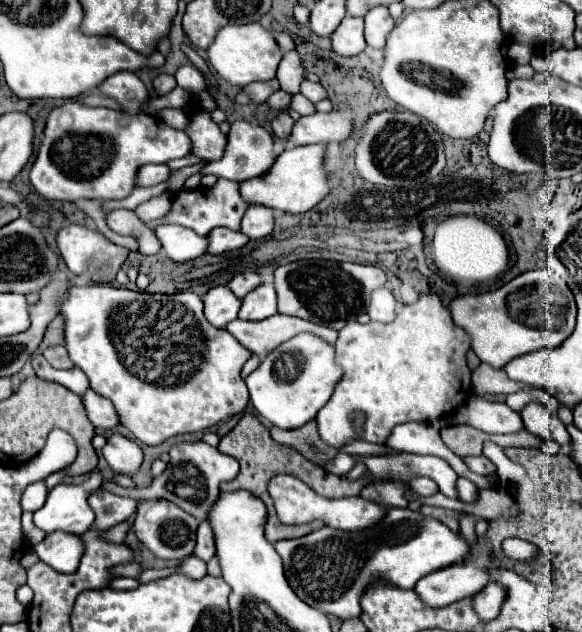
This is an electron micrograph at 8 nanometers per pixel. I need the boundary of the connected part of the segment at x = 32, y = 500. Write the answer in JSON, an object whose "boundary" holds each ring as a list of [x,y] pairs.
{"boundary":[[[42,481],[28,485],[26,491],[22,493],[22,501],[20,501],[22,511],[30,511],[30,513],[38,511],[38,509],[44,505],[46,495],[48,495],[48,491],[46,491],[46,487],[44,487]]]}

